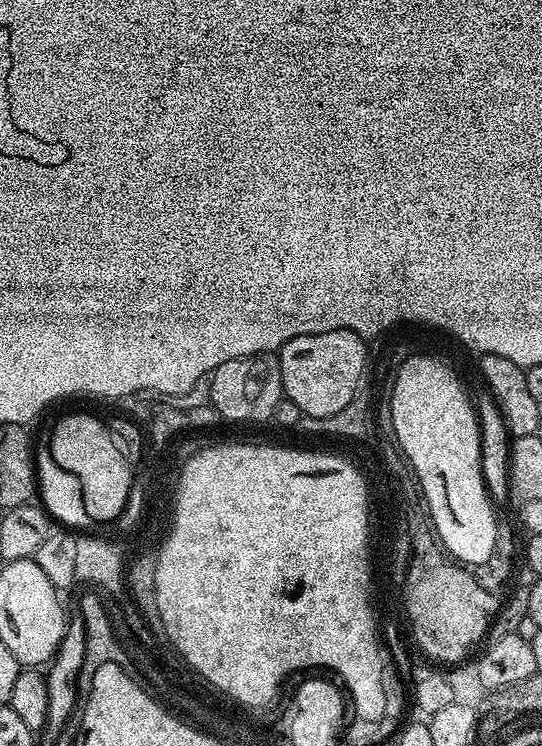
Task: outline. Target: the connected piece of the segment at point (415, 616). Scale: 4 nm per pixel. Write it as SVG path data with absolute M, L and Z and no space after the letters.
M420 528L420 548L416 548L416 568L412 568L412 620L416 620L416 635L420 636L415 647L424 651L432 660L441 660L447 666L467 661L472 647L489 635L492 621L500 610L497 593L482 590L475 575L461 566L444 551L439 536L428 540L428 532Z

